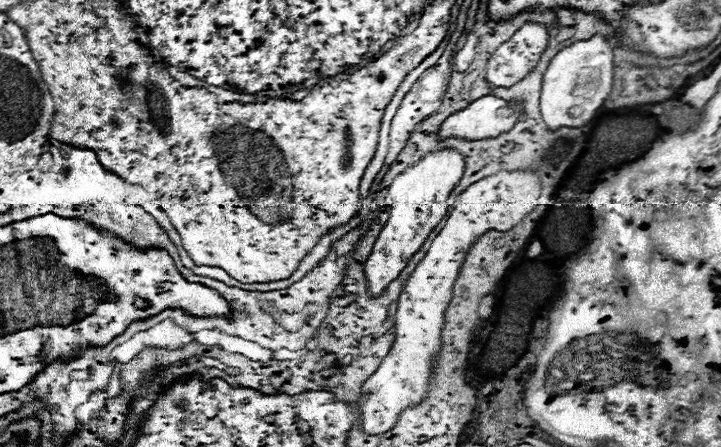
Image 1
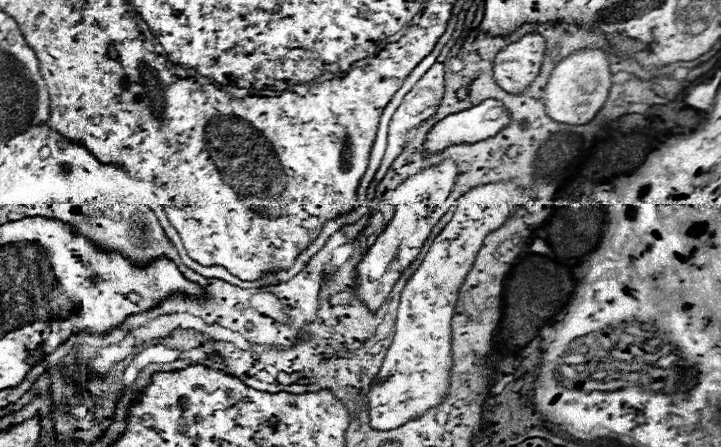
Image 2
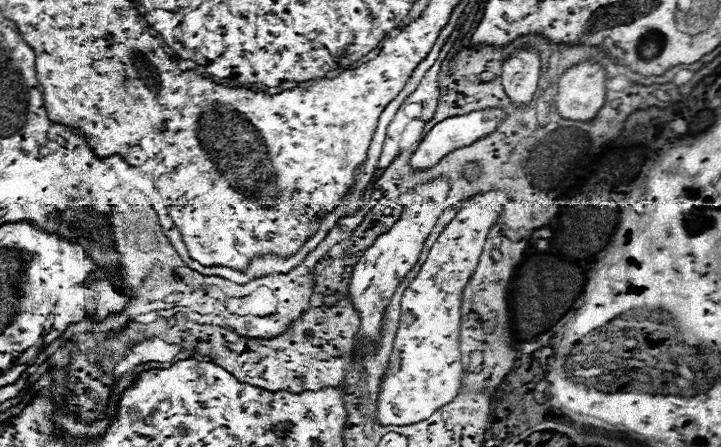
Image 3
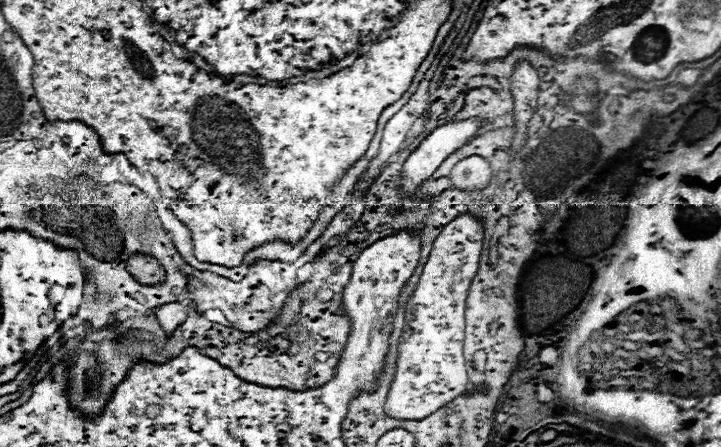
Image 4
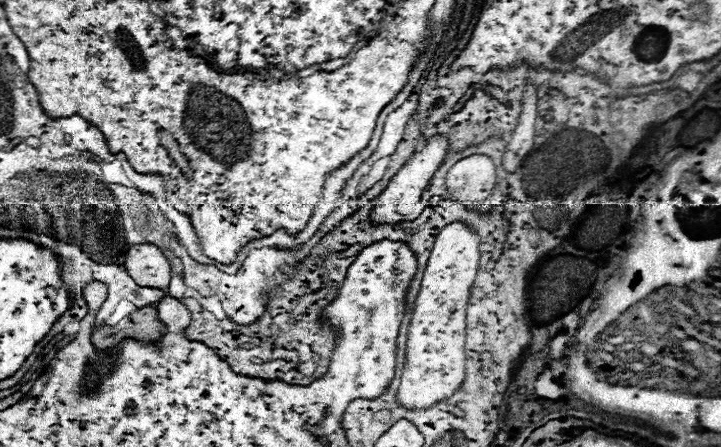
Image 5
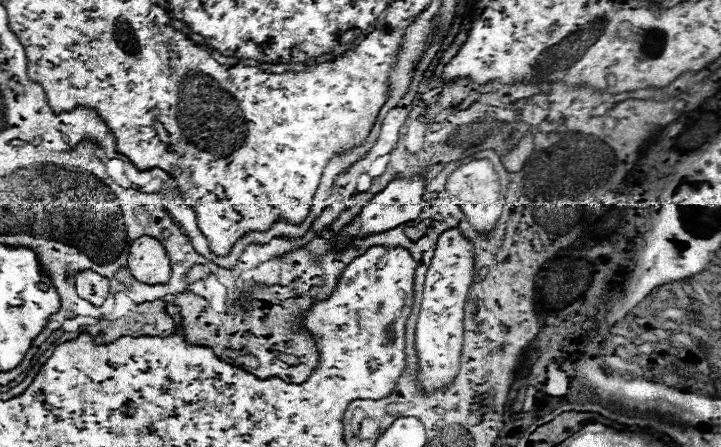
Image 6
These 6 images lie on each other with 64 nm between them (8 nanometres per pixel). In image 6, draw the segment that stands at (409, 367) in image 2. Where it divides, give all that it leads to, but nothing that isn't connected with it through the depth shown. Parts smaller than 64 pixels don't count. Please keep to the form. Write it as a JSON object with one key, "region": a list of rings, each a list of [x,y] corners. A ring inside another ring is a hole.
{"region":[[[446,230],[438,238],[432,264],[426,274],[422,306],[416,324],[416,350],[420,358],[420,384],[432,392],[452,382],[458,372],[462,338],[464,338],[464,306],[468,288],[472,286],[474,272],[474,246],[456,230]]]}

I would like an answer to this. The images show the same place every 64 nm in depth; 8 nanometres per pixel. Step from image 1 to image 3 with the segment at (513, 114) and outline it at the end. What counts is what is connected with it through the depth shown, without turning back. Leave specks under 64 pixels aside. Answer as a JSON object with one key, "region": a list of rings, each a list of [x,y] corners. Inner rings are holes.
{"region":[[[488,108],[488,110],[480,110],[480,112],[470,112],[466,116],[452,116],[452,118],[446,118],[442,122],[438,122],[420,142],[418,150],[412,154],[410,158],[410,166],[412,170],[428,170],[432,168],[434,164],[438,164],[446,154],[450,154],[452,150],[460,148],[460,146],[468,146],[472,142],[476,142],[478,138],[484,138],[486,134],[490,134],[502,120],[504,112],[502,110],[496,110],[496,108]]]}

